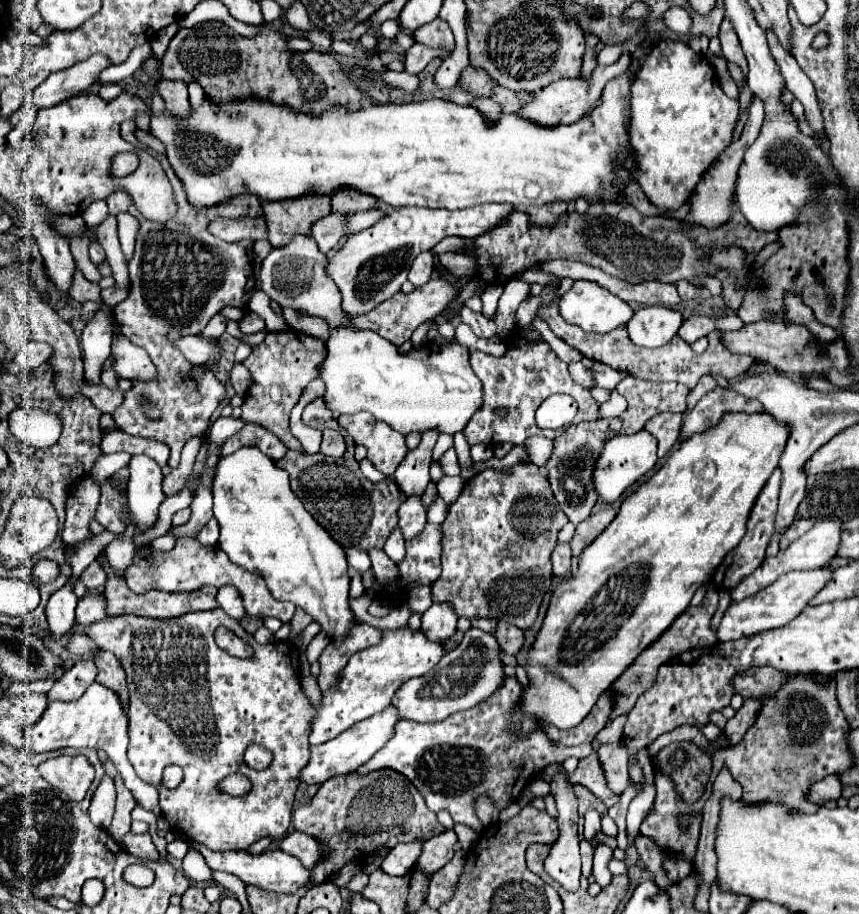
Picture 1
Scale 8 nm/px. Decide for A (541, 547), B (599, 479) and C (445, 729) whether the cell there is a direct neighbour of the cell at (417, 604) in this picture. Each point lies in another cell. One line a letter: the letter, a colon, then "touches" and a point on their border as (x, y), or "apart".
A: touches (431, 593)
B: apart
C: apart

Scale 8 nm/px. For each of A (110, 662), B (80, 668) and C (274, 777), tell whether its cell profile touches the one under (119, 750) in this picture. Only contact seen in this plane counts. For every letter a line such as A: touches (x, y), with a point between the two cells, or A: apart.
A: touches (114, 691)
B: touches (76, 698)
C: touches (133, 767)

